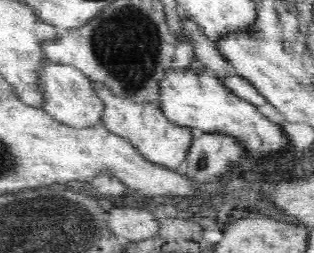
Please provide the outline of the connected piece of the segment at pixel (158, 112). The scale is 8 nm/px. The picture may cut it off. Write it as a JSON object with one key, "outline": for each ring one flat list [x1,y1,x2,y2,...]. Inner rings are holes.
{"outline":[[94,82,93,88,96,96,104,101,104,113,102,113,100,123,106,129,118,134,118,136,124,136,126,140,134,144,134,148,146,160,152,163,173,169,184,163,193,140,191,128,176,125,168,120,157,103,138,103,130,98,118,97,117,94,100,82]]}

